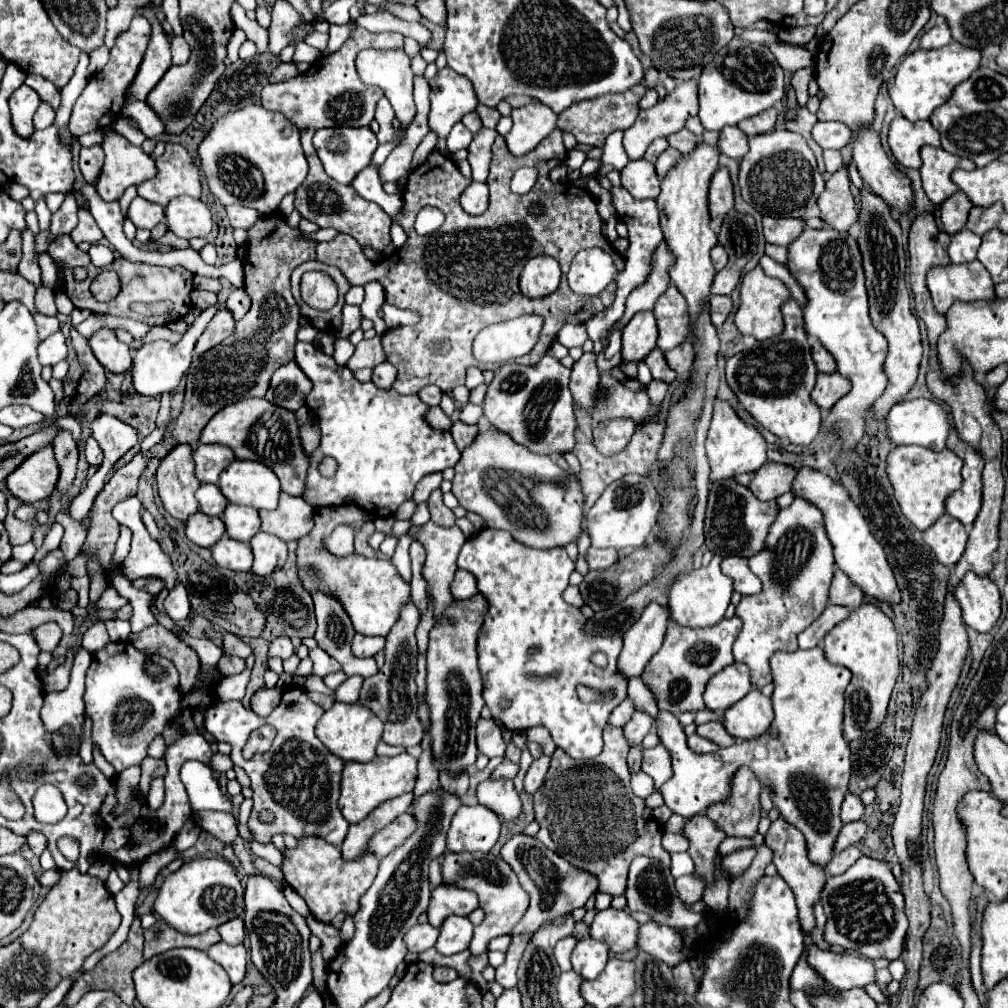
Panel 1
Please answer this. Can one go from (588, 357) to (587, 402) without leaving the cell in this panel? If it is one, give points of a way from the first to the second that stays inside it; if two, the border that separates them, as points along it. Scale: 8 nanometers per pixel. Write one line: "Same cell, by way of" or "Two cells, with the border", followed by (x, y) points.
Same cell, by way of (584, 380)

